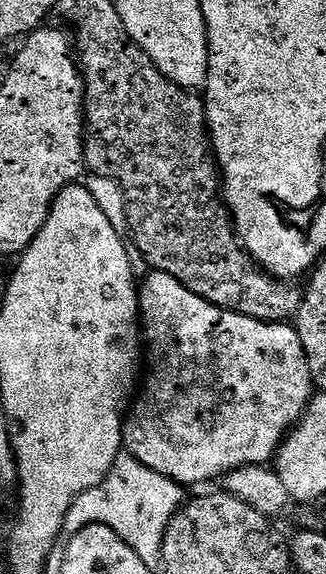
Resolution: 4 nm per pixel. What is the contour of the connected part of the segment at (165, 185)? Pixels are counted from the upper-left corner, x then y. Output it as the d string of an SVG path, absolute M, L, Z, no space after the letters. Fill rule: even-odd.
M135 47L136 58L126 58L126 88L120 90L84 90L84 147L86 149L86 168L94 171L96 175L103 176L106 180L115 180L122 187L122 196L126 199L126 224L134 235L134 244L138 252L151 265L153 271L172 274L172 278L186 287L192 294L196 294L201 300L215 309L223 308L226 312L234 312L235 317L248 320L261 320L263 322L286 322L298 311L298 305L302 303L303 289L290 288L289 283L277 282L266 275L250 259L246 250L242 247L232 225L232 220L224 211L224 200L220 195L220 173L210 146L210 137L206 126L206 106L203 97L191 94L185 89L174 85L158 67L148 58L143 48Z

